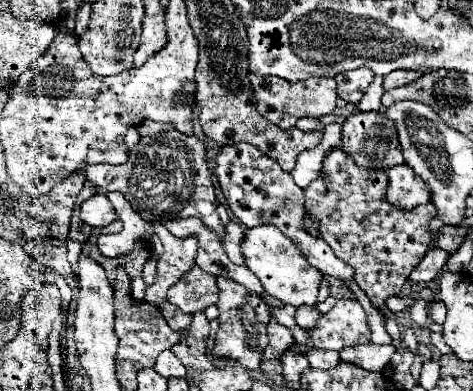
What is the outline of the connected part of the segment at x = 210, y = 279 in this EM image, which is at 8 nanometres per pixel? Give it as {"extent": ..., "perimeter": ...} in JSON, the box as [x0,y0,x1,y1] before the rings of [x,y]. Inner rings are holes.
{"extent":[167,267,217,313],"perimeter":[[[193,267],[173,285],[173,289],[169,289],[167,301],[185,313],[197,313],[217,303],[217,297],[217,277],[205,273],[201,267]]]}

